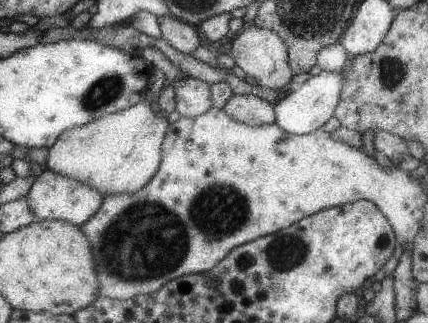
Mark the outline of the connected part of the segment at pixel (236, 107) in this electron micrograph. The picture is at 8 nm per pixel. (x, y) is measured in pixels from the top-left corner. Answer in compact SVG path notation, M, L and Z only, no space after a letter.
M232 94L221 110L225 114L229 114L233 120L249 126L259 126L274 122L274 105L255 95Z

